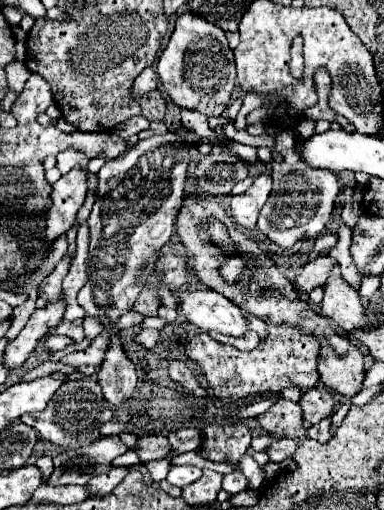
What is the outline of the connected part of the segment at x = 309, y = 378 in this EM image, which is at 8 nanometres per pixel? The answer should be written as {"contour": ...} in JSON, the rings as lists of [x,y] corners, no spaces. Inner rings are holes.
{"contour":[[[268,323],[266,337],[254,351],[242,353],[230,345],[216,343],[206,333],[188,337],[186,355],[194,361],[214,395],[224,403],[236,403],[248,395],[280,395],[286,387],[298,387],[300,391],[308,391],[316,387],[320,375],[316,369],[316,359],[320,355],[320,343],[314,343],[314,335],[308,329],[292,327],[292,325],[272,325]]]}

